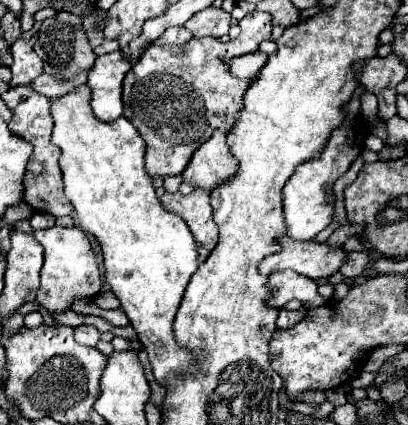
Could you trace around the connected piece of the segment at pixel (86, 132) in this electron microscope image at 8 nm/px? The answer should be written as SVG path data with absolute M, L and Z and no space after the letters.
M79 85L67 95L59 97L51 105L51 115L55 121L53 129L53 143L61 149L61 171L63 171L63 183L65 183L65 197L71 201L75 209L75 221L77 225L95 235L101 243L103 257L105 257L105 279L111 287L111 291L119 297L121 309L127 313L131 325L135 327L139 341L143 343L143 349L149 355L153 375L159 383L167 387L167 375L171 371L175 373L195 373L195 359L191 353L177 345L173 335L173 319L179 309L179 303L183 299L185 287L191 279L191 275L197 271L197 247L195 239L187 227L187 223L161 207L155 189L151 185L151 177L145 171L145 143L141 135L135 131L135 127L125 119L119 117L111 123L99 121L89 105L91 87Z

